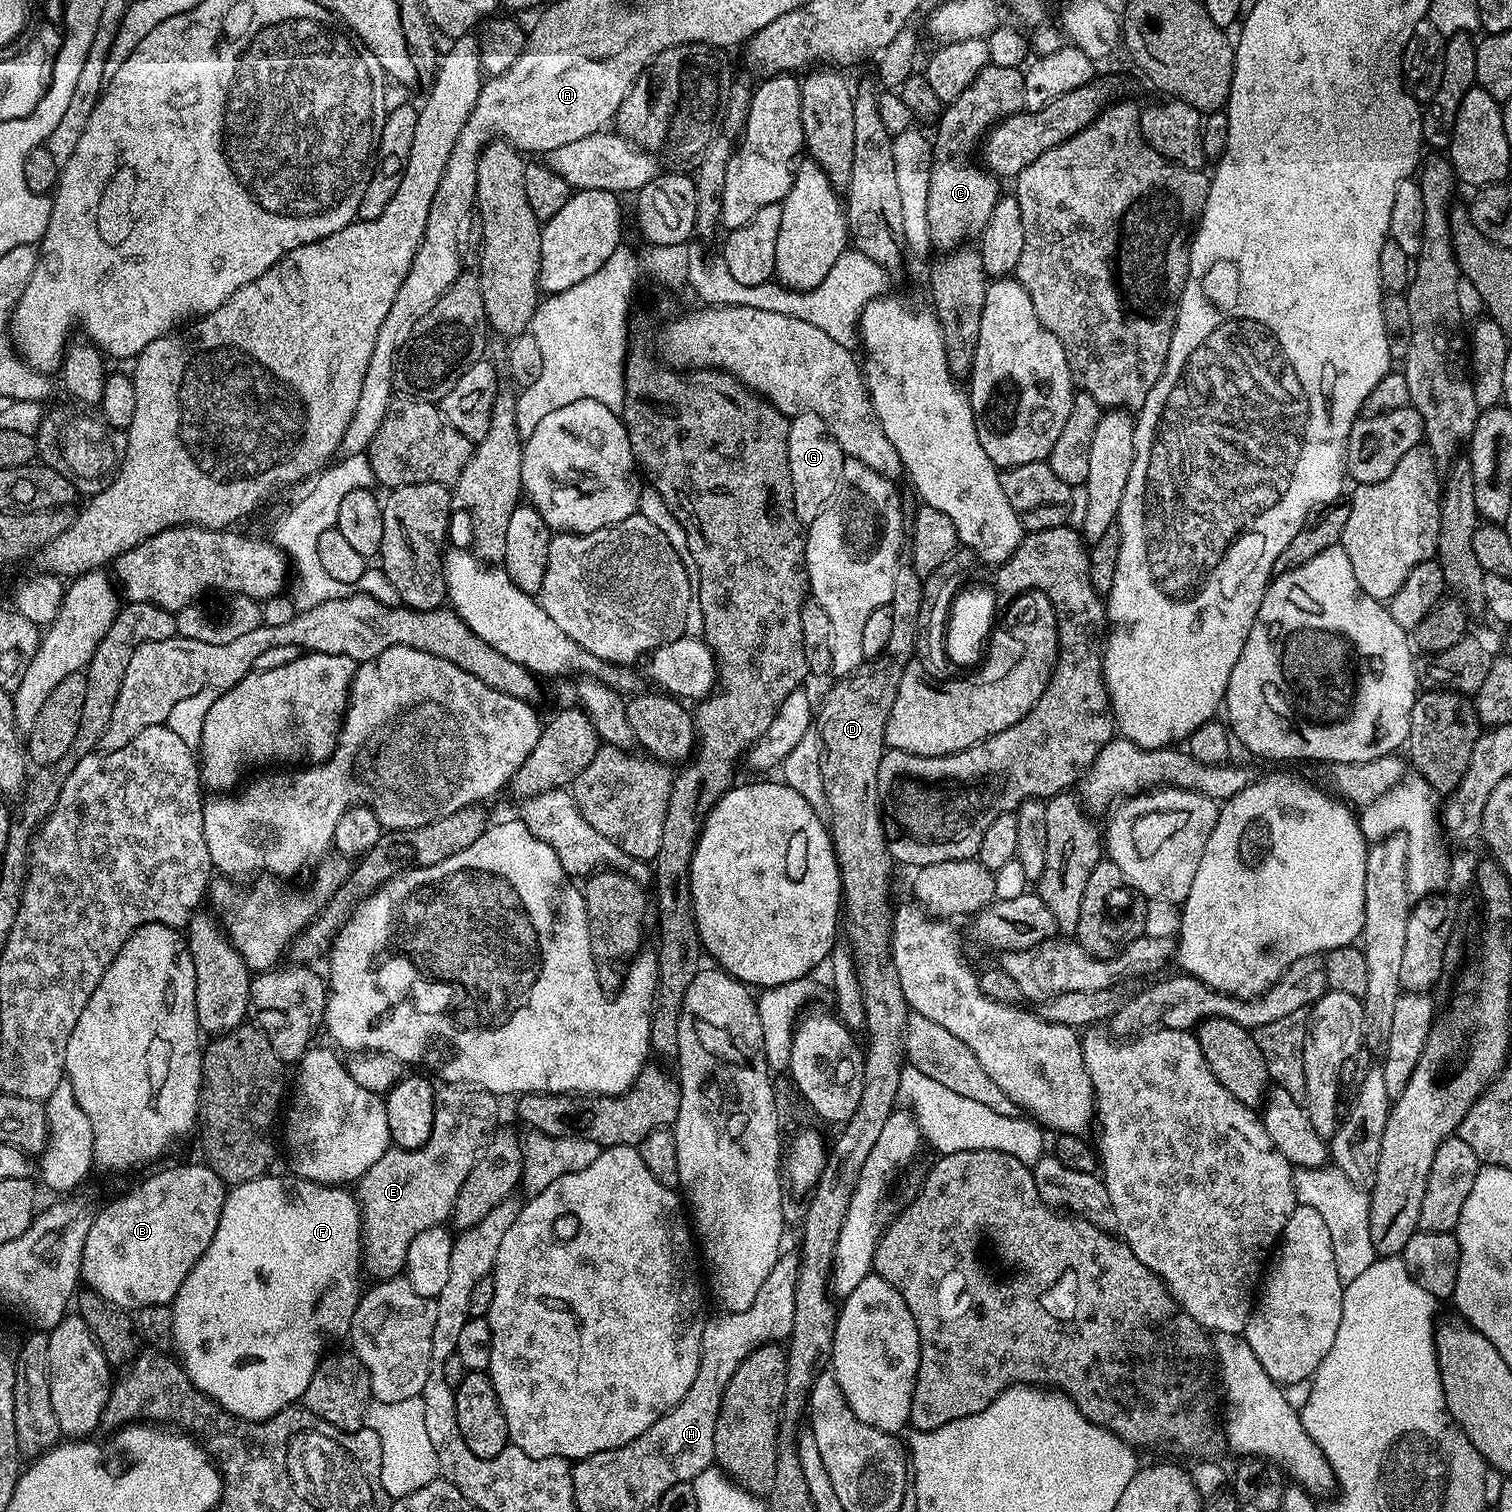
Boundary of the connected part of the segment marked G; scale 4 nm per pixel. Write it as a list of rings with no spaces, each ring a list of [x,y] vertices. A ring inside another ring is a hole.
[[[798,412],[791,417],[788,426],[788,457],[794,510],[801,524],[807,526],[814,522],[814,518],[818,518],[818,514],[822,514],[824,507],[832,503],[832,497],[840,487],[840,475],[846,457],[824,419],[813,412]]]

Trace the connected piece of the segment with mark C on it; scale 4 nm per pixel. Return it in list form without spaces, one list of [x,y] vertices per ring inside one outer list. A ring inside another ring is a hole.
[[[988,63],[978,74],[978,78],[974,78],[974,82],[970,82],[970,87],[976,88],[976,92],[962,90],[962,94],[958,94],[958,98],[954,98],[954,102],[943,105],[938,117],[940,133],[937,134],[936,140],[934,138],[934,159],[931,161],[931,168],[928,172],[929,194],[926,203],[926,219],[929,223],[929,238],[931,247],[936,250],[940,248],[941,253],[959,248],[965,242],[971,241],[968,240],[971,236],[973,239],[979,237],[980,233],[983,232],[992,213],[992,205],[997,204],[1001,198],[1001,181],[979,163],[976,163],[977,165],[971,164],[967,160],[967,156],[975,148],[977,151],[982,137],[992,125],[1024,108],[1023,77],[1012,74],[1012,69],[1008,66],[994,66]]]

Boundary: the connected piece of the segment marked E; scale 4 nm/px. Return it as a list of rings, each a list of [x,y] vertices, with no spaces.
[[[440,1086],[435,1089],[435,1093],[436,1113],[434,1114],[434,1126],[430,1130],[430,1138],[426,1138],[426,1142],[421,1148],[389,1147],[388,1152],[382,1154],[382,1158],[378,1158],[378,1162],[374,1162],[374,1166],[370,1166],[370,1170],[366,1170],[366,1174],[360,1177],[354,1188],[354,1195],[360,1202],[362,1268],[367,1275],[369,1272],[370,1275],[376,1276],[372,1278],[375,1278],[377,1281],[391,1280],[392,1277],[401,1275],[406,1268],[406,1254],[410,1250],[410,1242],[414,1242],[414,1238],[418,1234],[422,1234],[422,1230],[437,1228],[451,1217],[452,1207],[456,1205],[456,1199],[458,1198],[458,1190],[462,1190],[462,1182],[466,1182],[470,1170],[474,1170],[476,1159],[480,1157],[480,1153],[483,1152],[485,1146],[492,1141],[492,1135],[498,1130],[498,1124],[496,1124],[496,1104],[498,1104],[498,1100],[491,1092],[485,1092],[471,1086]]]

